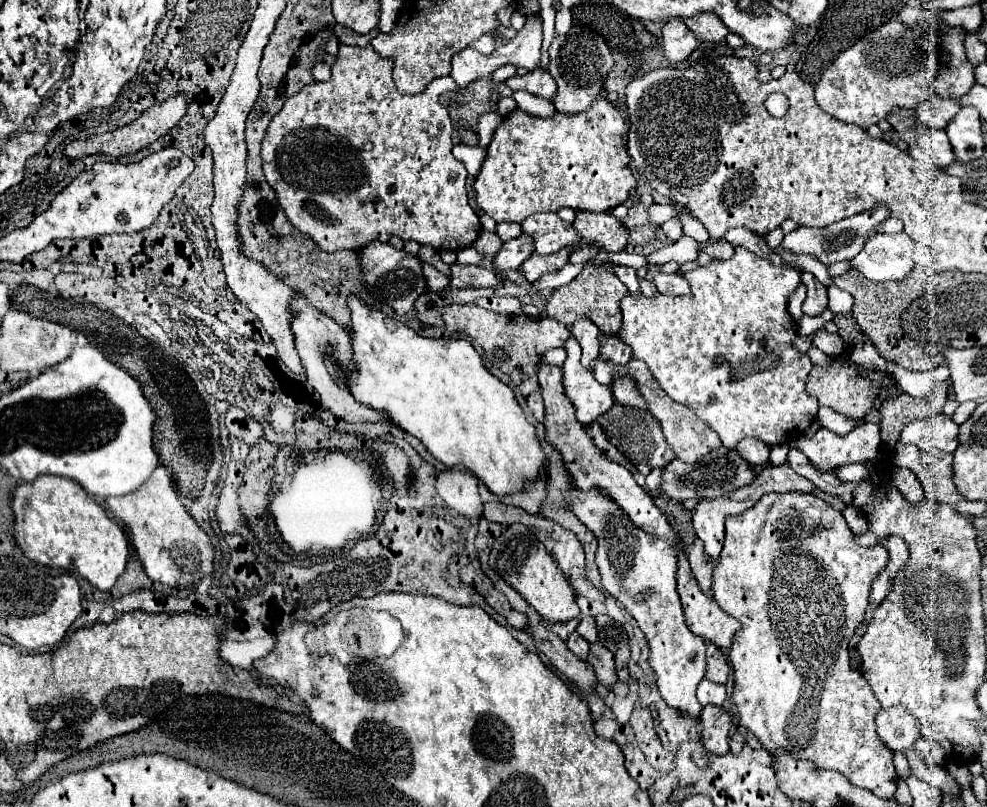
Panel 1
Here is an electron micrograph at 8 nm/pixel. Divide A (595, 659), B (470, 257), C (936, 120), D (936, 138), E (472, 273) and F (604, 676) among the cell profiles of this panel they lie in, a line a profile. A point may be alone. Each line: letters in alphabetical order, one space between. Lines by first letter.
A F
B
C
D
E

